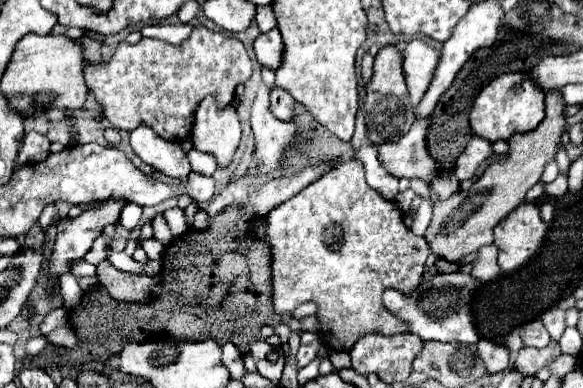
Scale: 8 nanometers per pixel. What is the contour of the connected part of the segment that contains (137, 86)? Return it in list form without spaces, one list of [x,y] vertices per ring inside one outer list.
[[[196,25],[192,29],[190,37],[180,45],[172,45],[166,41],[147,37],[144,37],[136,45],[122,41],[106,65],[98,67],[90,61],[86,61],[86,65],[84,65],[84,81],[86,81],[88,89],[96,95],[96,101],[100,103],[104,117],[114,127],[124,129],[124,131],[134,131],[138,125],[144,123],[144,125],[152,127],[166,141],[186,141],[192,131],[194,113],[196,113],[200,101],[206,95],[212,95],[216,99],[218,107],[228,107],[234,99],[236,87],[240,83],[244,83],[250,75],[252,75],[252,61],[246,53],[246,47],[242,45],[242,41],[238,41],[236,37],[230,37],[226,33],[206,29],[204,25]]]

